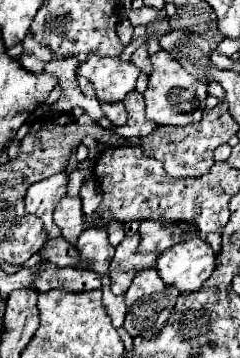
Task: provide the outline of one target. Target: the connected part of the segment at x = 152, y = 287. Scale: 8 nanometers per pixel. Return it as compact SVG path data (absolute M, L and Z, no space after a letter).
M155 267L151 269L145 269L145 271L139 271L131 283L131 287L127 289L125 293L125 305L127 305L127 317L125 317L125 323L123 327L127 329L127 333L131 337L153 337L161 331L161 327L165 325L171 309L173 309L173 303L177 301L179 297L179 291L173 287L173 285L167 285L161 281L159 273Z

